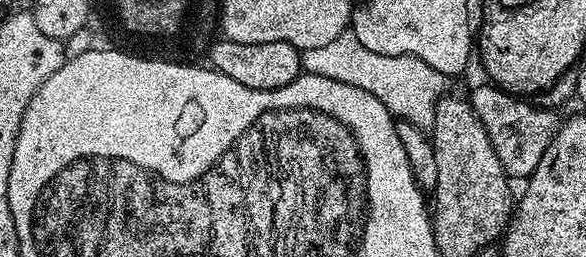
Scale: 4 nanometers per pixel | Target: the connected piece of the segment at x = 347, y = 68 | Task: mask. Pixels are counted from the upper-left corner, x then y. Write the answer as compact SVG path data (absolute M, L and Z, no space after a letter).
M350 28L329 44L321 48L308 48L301 51L301 55L305 73L328 76L328 80L340 80L344 84L364 88L364 92L372 92L372 96L380 100L380 104L388 108L395 119L416 124L416 128L427 132L433 131L436 104L447 93L448 78L436 72L432 64L424 64L424 60L411 54L380 56L380 52L368 52Z

